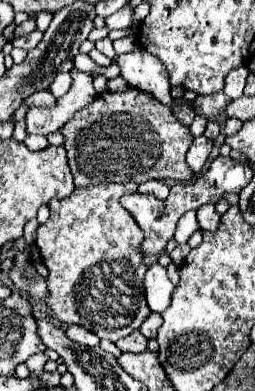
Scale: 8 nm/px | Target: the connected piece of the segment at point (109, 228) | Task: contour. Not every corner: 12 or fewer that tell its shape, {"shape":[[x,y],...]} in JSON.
{"shape":[[137,183],[49,205],[51,317],[117,341],[151,313]]}

